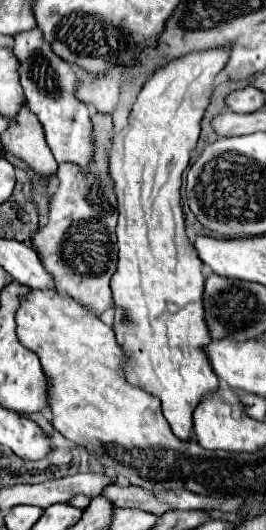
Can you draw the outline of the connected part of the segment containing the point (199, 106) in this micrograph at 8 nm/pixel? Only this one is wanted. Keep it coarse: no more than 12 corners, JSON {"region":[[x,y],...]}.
{"region":[[230,49],[146,81],[114,137],[114,333],[184,441],[218,389],[180,185]]}

